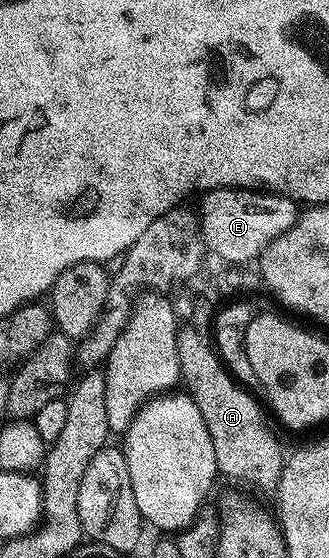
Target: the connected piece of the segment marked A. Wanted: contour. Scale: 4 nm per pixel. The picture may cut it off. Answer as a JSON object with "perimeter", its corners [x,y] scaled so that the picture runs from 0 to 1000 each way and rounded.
{"perimeter":[[[578,586],[550,588],[541,611],[541,636],[547,643],[547,674],[556,695],[568,710],[614,737],[614,751],[626,758],[626,772],[638,772],[638,794],[650,794],[650,823],[666,853],[717,869],[745,869],[778,884],[824,885],[839,871],[851,867],[851,853],[863,842],[869,810],[851,799],[833,771],[815,763],[790,726],[775,719],[769,706],[757,703],[696,668],[678,652],[653,624],[626,609],[623,599],[590,593]]]}

